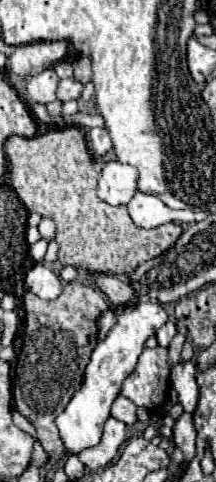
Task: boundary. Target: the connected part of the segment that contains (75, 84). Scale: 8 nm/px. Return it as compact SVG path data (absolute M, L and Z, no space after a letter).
M74 76L66 78L66 80L60 80L60 84L58 84L58 100L60 102L68 102L68 100L80 98L82 88L84 88L84 84L78 82Z

